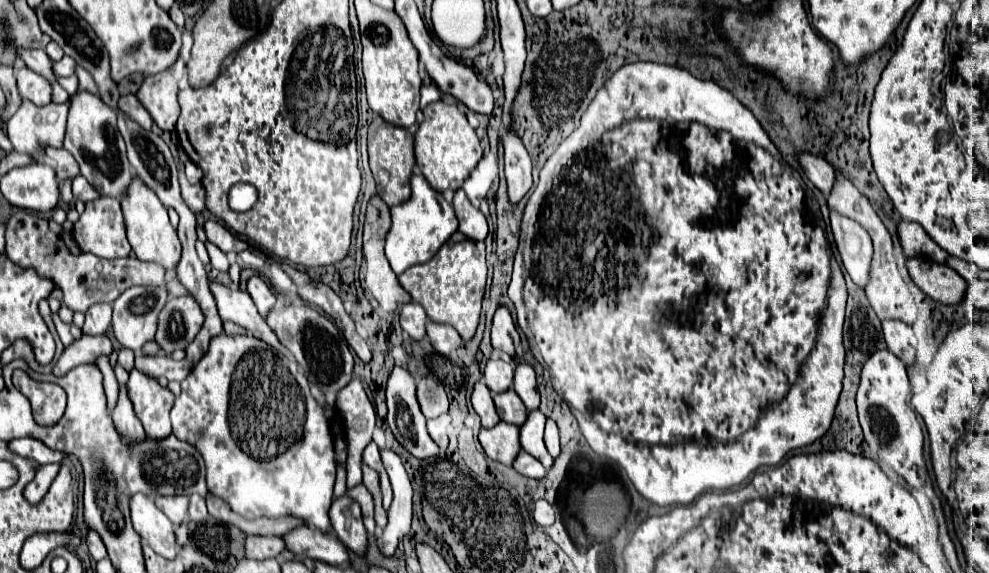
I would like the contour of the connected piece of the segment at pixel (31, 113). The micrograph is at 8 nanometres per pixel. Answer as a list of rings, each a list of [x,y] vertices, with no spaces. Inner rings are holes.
[[[23,99],[17,113],[7,121],[7,135],[13,149],[29,153],[39,161],[45,155],[45,147],[61,147],[65,135],[69,101],[63,105],[37,107]]]

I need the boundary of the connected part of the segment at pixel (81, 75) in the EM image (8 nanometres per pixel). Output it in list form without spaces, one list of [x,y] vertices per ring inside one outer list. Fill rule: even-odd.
[[[77,65],[77,69],[75,69],[75,75],[77,75],[77,79],[79,79],[77,93],[79,93],[79,91],[99,93],[99,91],[97,91],[97,83],[95,83],[95,79],[93,79],[93,77],[91,77],[91,73],[89,73],[89,71],[85,71],[81,65]]]

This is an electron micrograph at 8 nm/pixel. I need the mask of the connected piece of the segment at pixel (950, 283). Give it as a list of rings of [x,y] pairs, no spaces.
[[[913,257],[907,261],[907,269],[915,285],[933,301],[939,301],[943,305],[955,305],[965,299],[969,283],[951,267],[933,263],[929,259]]]

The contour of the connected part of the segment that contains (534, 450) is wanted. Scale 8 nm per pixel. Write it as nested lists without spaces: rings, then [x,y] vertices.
[[[531,411],[525,421],[525,427],[521,427],[521,445],[529,455],[541,461],[545,469],[549,469],[553,465],[553,457],[547,453],[545,443],[543,443],[545,421],[547,417],[541,411]]]

